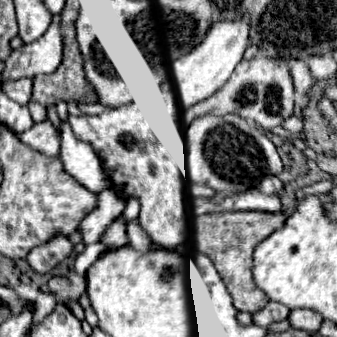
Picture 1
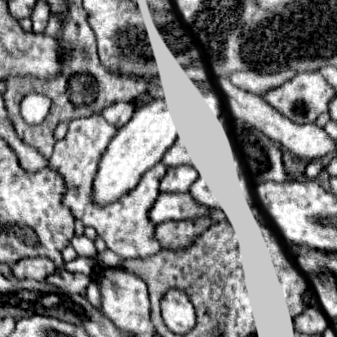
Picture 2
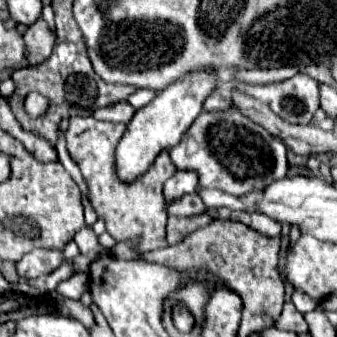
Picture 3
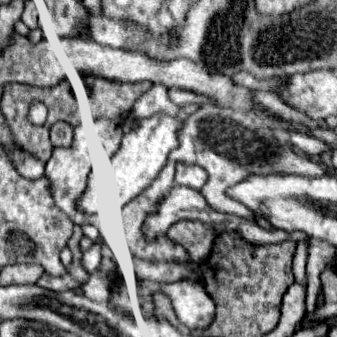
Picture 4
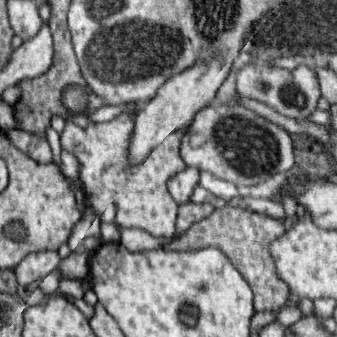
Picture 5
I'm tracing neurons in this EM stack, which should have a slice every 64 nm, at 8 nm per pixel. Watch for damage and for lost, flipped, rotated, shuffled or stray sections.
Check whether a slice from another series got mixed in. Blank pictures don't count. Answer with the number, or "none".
none

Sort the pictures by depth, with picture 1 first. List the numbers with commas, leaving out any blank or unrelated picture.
1, 5, 3, 2, 4

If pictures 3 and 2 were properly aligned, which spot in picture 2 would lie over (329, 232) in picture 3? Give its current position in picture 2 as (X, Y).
(323, 236)

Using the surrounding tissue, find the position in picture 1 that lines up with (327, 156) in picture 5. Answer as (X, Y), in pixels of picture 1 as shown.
(318, 161)

